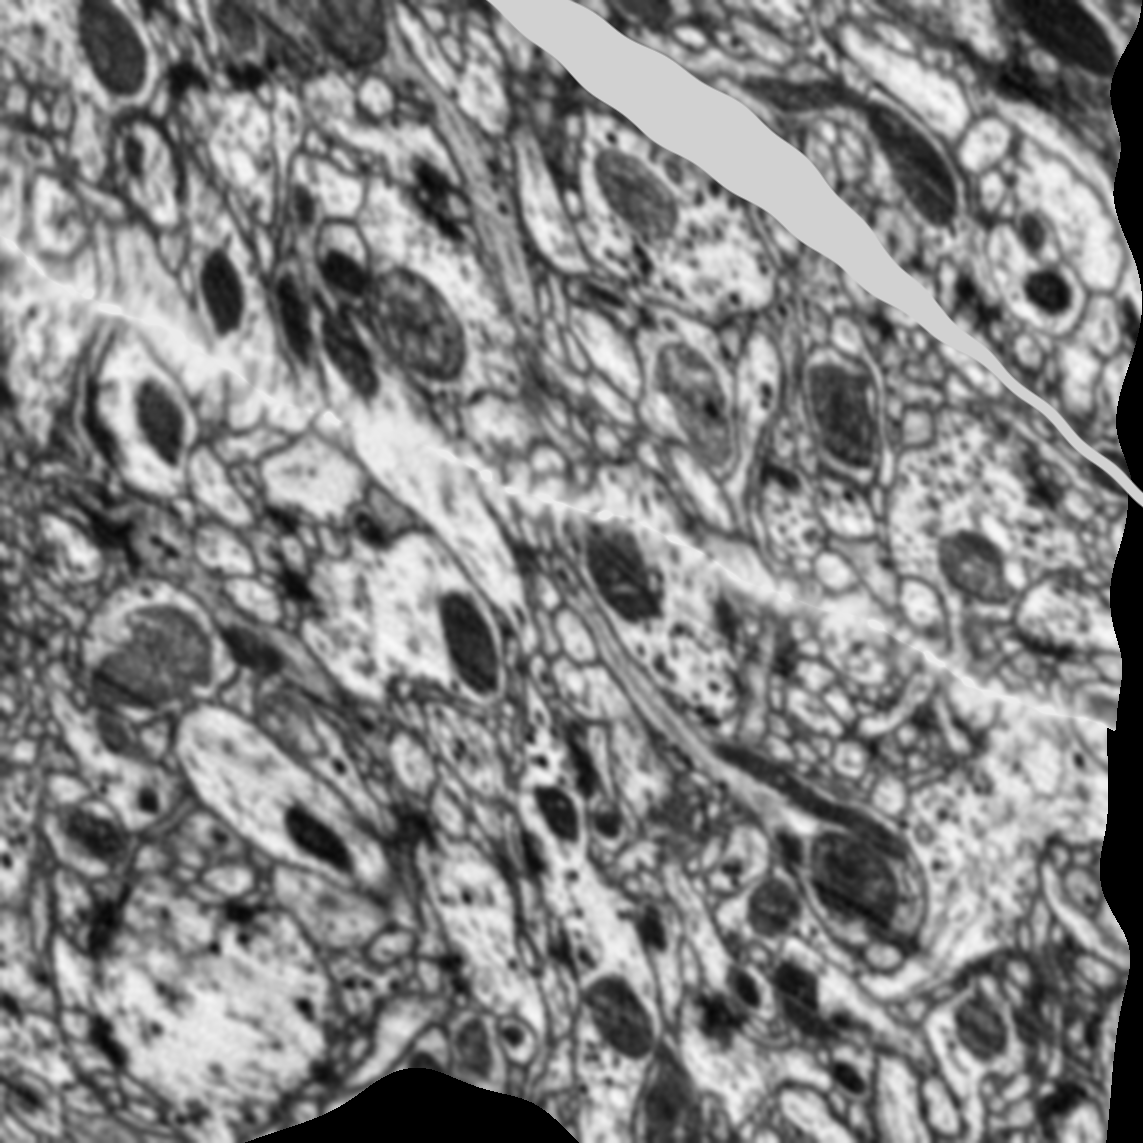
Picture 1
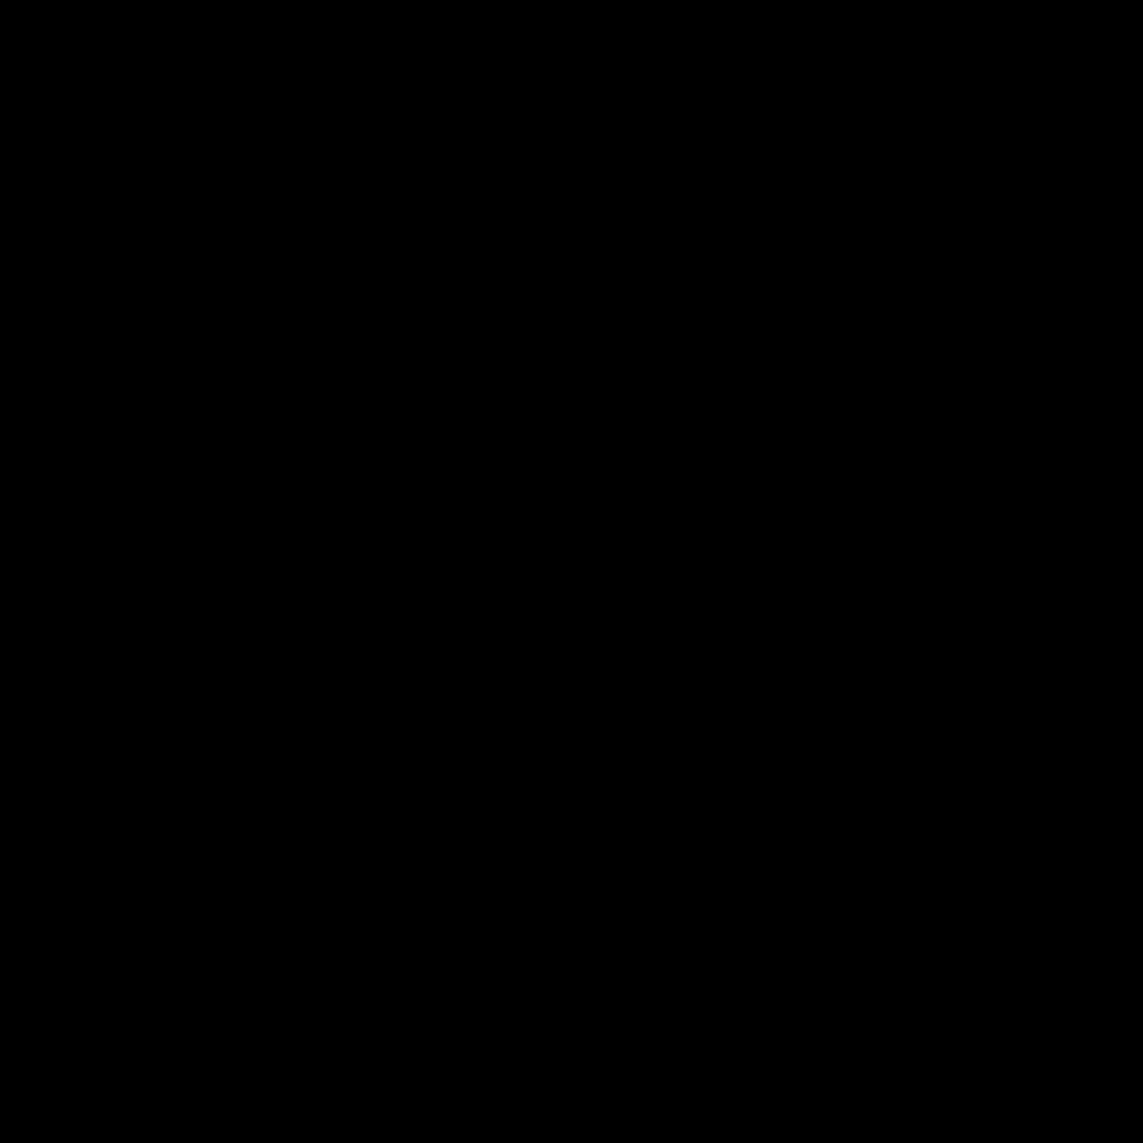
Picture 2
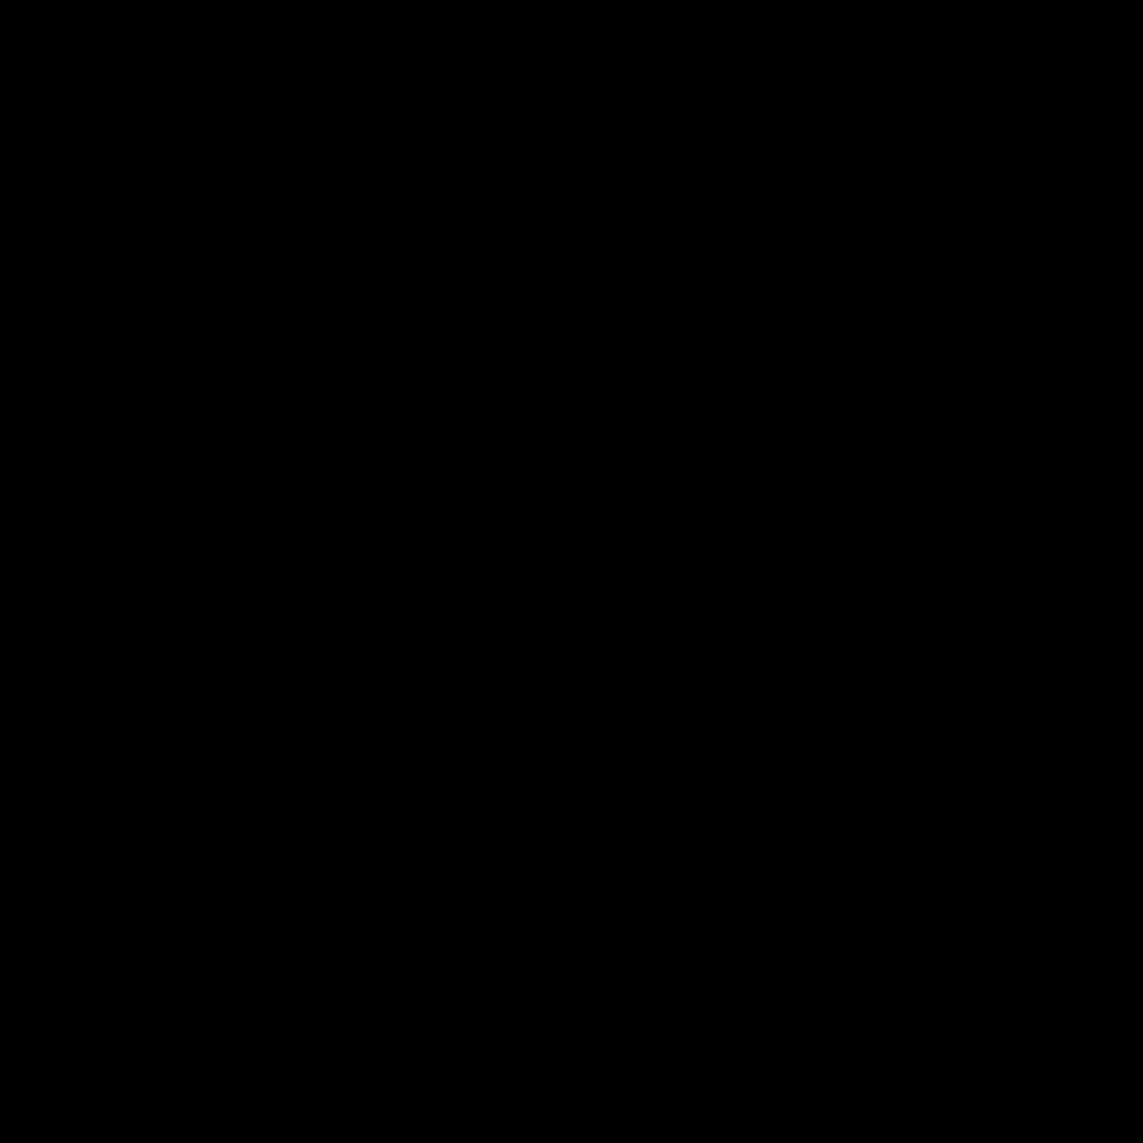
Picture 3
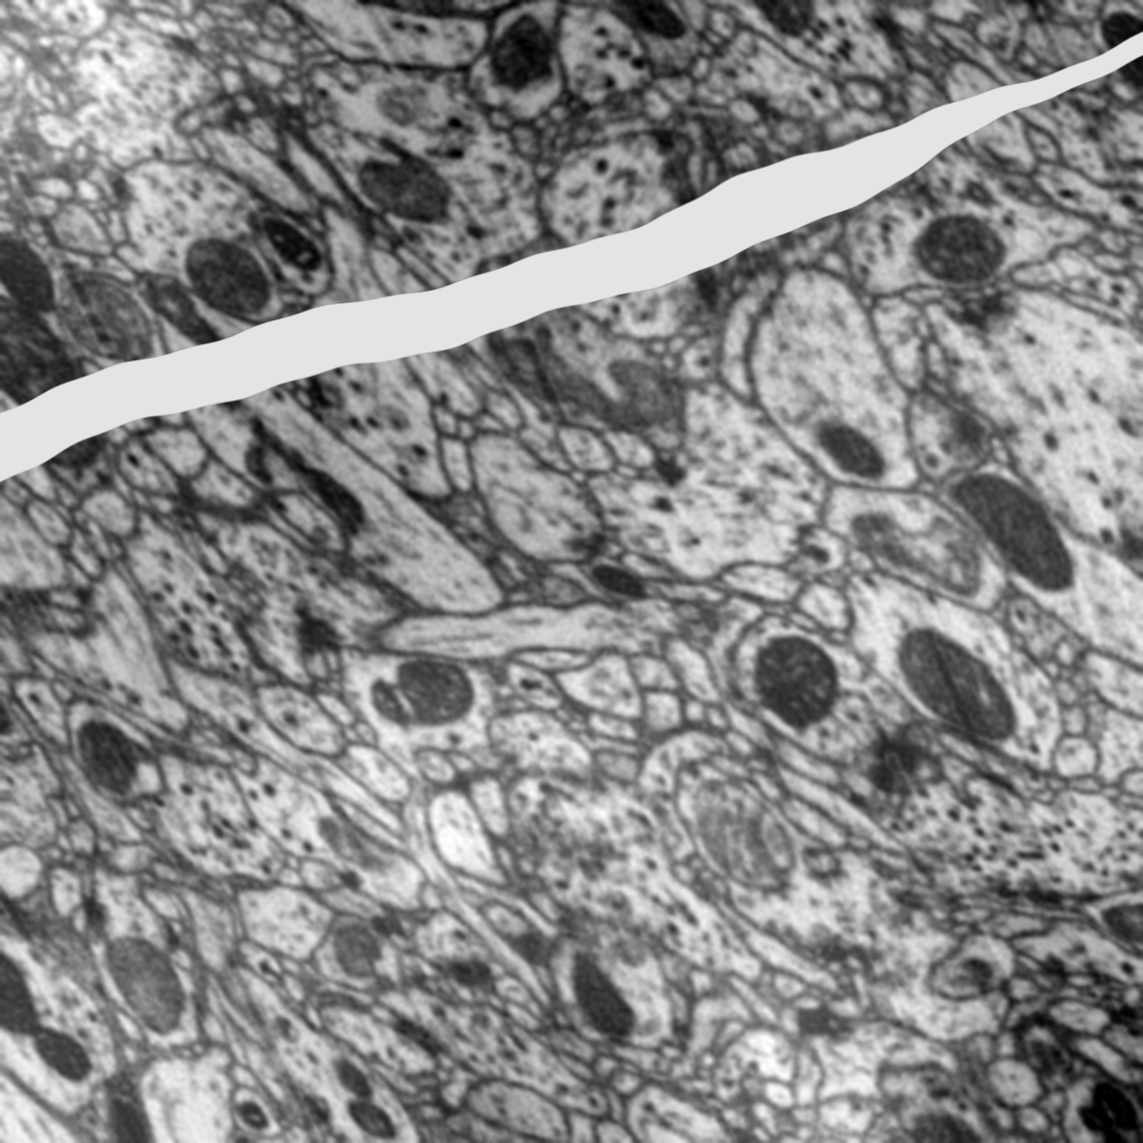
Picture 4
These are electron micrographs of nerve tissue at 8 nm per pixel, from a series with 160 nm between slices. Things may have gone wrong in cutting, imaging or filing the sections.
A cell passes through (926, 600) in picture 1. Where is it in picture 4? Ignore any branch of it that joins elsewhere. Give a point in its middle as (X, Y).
(480, 1038)

